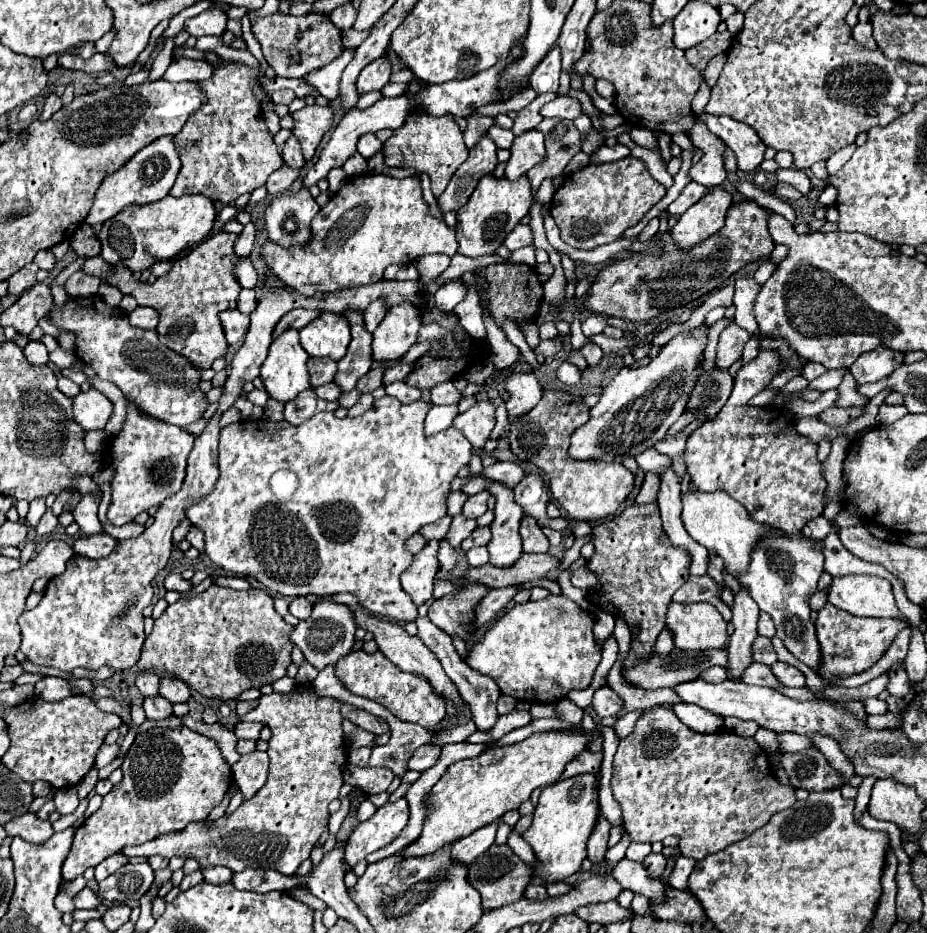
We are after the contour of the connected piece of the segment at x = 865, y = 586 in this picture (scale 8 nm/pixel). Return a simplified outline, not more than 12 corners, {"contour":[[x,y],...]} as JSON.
{"contour":[[876,575],[834,577],[828,603],[856,617],[910,625],[892,585]]}

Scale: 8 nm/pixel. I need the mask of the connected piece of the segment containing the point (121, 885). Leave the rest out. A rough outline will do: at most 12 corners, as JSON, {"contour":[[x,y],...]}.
{"contour":[[148,863],[124,865],[100,881],[110,903],[138,905],[154,881]]}

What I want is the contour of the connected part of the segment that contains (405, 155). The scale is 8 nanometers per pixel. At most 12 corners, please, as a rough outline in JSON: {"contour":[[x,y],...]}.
{"contour":[[412,115],[386,167],[428,173],[438,199],[468,157],[452,117]]}

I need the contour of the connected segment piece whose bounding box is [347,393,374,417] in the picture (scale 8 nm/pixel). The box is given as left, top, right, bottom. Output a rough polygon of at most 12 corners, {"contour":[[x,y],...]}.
{"contour":[[364,393],[348,410],[348,417],[365,413],[374,401],[370,393]]}

